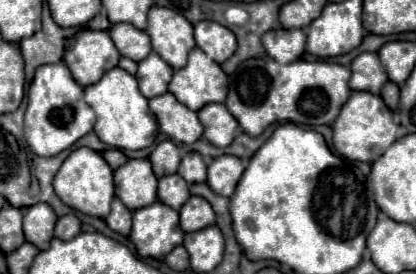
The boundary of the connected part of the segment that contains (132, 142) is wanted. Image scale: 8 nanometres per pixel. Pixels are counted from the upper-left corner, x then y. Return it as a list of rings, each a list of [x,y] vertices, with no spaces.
[[[115,67],[107,71],[99,83],[85,87],[85,101],[93,107],[97,115],[97,123],[95,123],[97,137],[109,147],[137,151],[153,145],[157,133],[155,115],[149,109],[149,101],[139,93],[137,79],[125,69]]]

